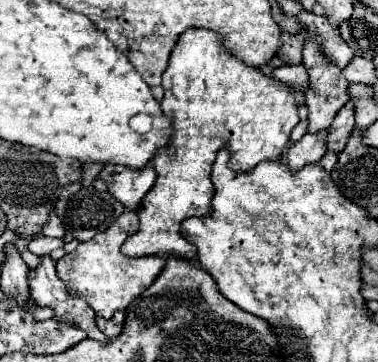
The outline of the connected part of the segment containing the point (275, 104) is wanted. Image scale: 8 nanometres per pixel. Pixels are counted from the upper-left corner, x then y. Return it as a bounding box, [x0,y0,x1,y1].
[121,29,299,259]

